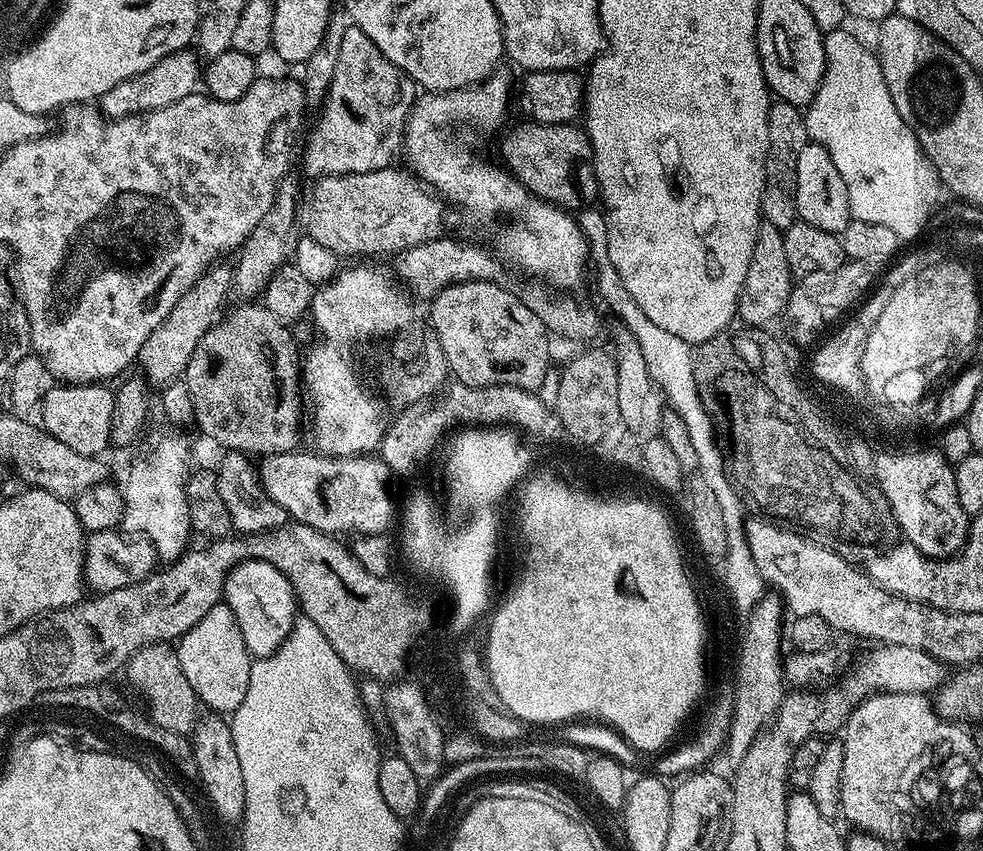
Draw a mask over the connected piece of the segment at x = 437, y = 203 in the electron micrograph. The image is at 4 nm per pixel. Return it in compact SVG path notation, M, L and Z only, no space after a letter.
M389 166L381 170L381 172L371 172L370 174L346 174L345 176L321 176L315 181L316 189L312 192L312 221L306 228L307 235L316 239L322 246L326 246L327 250L333 252L336 257L345 258L380 258L383 252L392 252L391 254L399 254L405 252L407 248L413 248L419 244L425 244L427 240L441 239L440 219L444 216L444 208L446 204L443 199L429 185L425 184L415 172L411 170L403 170L399 172L396 166Z

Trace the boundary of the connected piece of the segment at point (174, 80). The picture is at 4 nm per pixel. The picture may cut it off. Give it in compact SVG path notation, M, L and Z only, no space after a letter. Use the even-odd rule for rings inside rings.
M186 47L162 58L157 64L150 66L150 70L126 82L118 82L118 86L106 90L106 94L99 97L98 107L109 118L133 116L135 112L162 110L170 106L170 102L178 102L181 98L186 98L192 92L197 91L201 76L202 64L197 53L191 47Z

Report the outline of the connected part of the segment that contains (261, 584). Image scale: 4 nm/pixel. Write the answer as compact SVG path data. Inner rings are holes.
M247 560L232 569L224 580L223 603L233 612L241 632L243 644L253 657L269 656L280 648L292 633L292 624L298 615L296 595L282 570L270 566L270 562Z

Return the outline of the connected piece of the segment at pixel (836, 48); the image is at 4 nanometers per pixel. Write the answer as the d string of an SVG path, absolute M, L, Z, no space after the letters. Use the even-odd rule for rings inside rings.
M843 27L835 28L832 31L824 32L824 70L820 78L820 84L816 87L816 92L812 95L811 104L807 105L806 111L803 113L804 125L808 131L808 139L813 144L820 144L830 154L830 158L834 160L834 166L838 168L838 174L842 174L842 182L846 182L846 194L850 198L850 210L852 211L853 220L861 220L862 222L874 222L877 226L886 226L889 230L894 230L894 234L898 234L901 242L912 240L924 228L924 223L928 220L928 215L932 215L938 204L938 194L936 191L941 191L942 185L936 175L936 167L933 166L931 160L920 148L920 143L914 138L914 134L908 131L906 122L897 119L894 126L888 132L888 128L884 124L880 124L876 128L876 144L872 140L868 140L868 112L867 108L871 106L872 100L882 100L885 108L888 110L894 109L894 98L890 98L890 90L886 86L886 78L882 74L882 66L879 59L871 47L868 48L864 44L859 44L850 33L844 32ZM884 188L888 188L888 196L904 196L904 200L928 200L928 204L880 204L880 196L884 196Z

